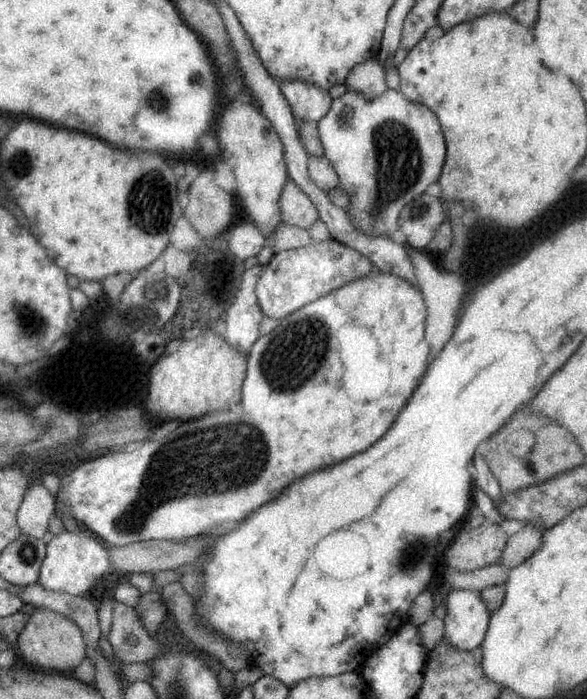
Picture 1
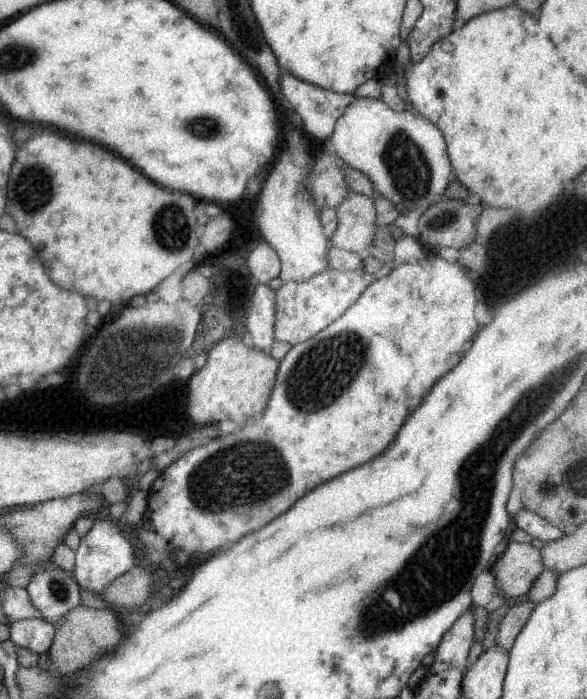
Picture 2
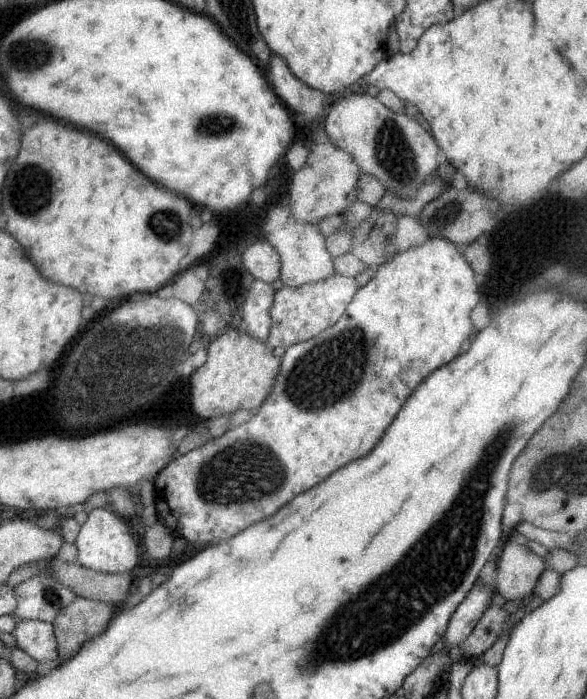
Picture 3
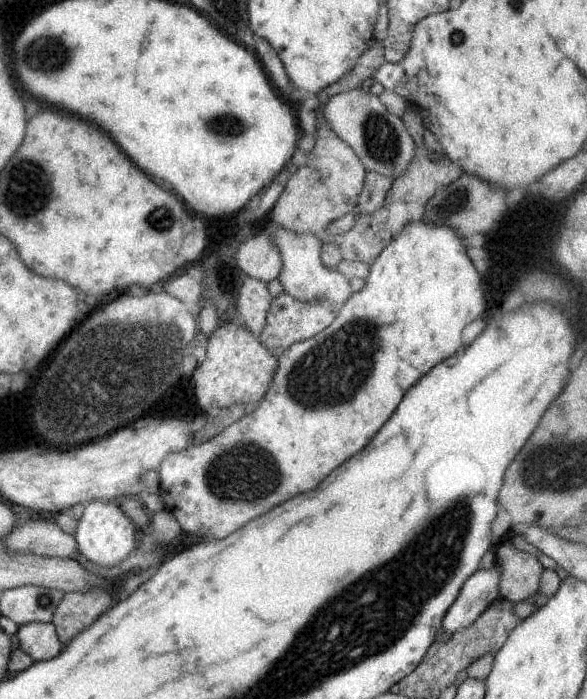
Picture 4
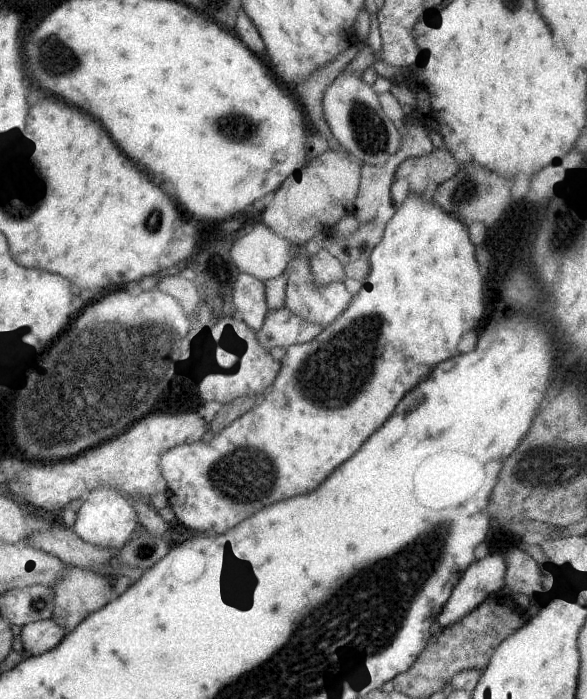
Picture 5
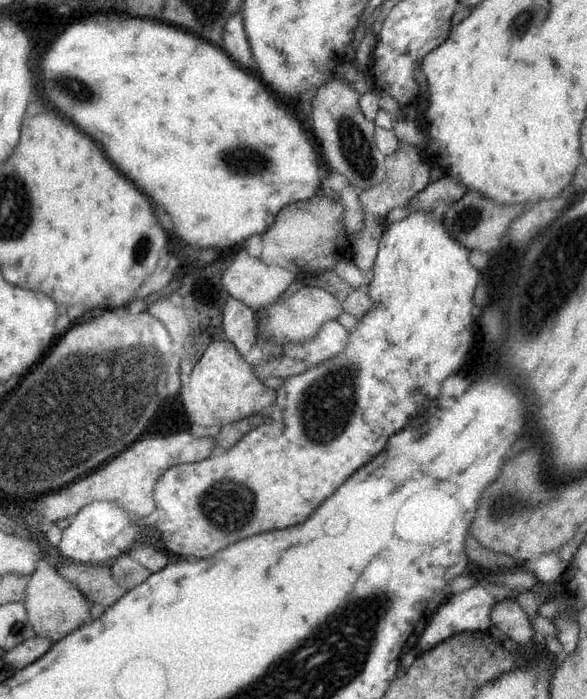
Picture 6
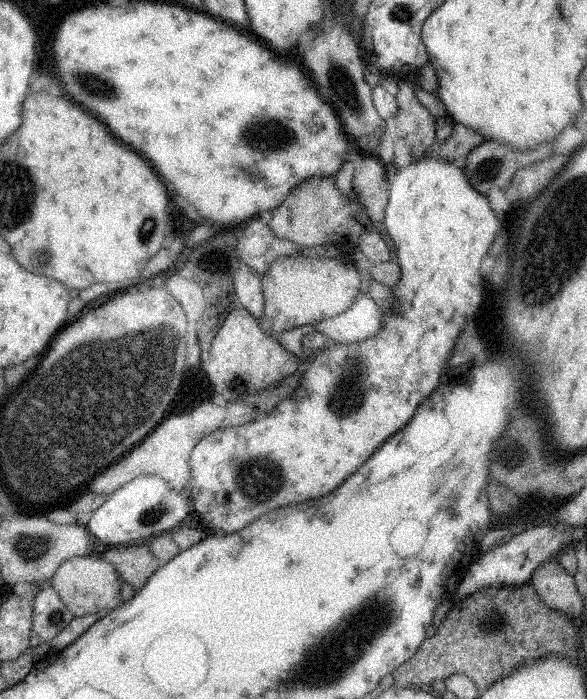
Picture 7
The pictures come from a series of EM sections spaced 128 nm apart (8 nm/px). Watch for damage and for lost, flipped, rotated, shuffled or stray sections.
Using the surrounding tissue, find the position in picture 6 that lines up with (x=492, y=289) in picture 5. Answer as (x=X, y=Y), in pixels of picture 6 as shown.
(x=485, y=327)

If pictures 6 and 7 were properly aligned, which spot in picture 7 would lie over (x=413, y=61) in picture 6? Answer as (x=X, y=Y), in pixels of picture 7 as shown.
(x=414, y=23)

